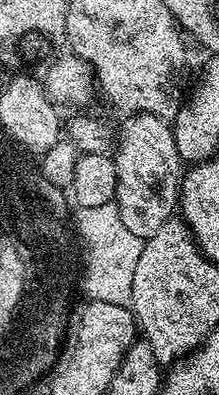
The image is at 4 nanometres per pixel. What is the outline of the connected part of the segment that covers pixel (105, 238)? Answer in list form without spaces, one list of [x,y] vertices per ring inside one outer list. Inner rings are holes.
[[[114,202],[105,205],[82,207],[75,215],[81,223],[85,237],[91,241],[91,255],[89,273],[87,273],[87,287],[93,293],[93,299],[106,301],[111,305],[130,306],[134,270],[137,269],[138,258],[144,240],[135,237],[121,221],[118,207]]]

